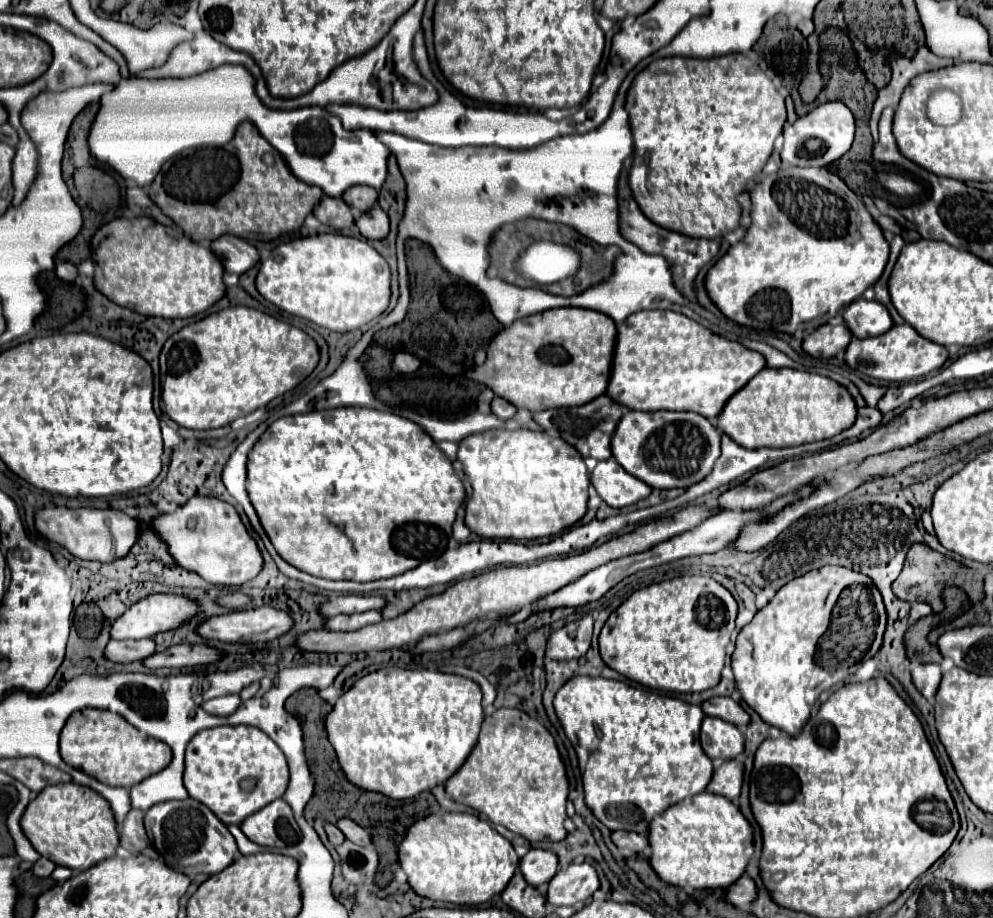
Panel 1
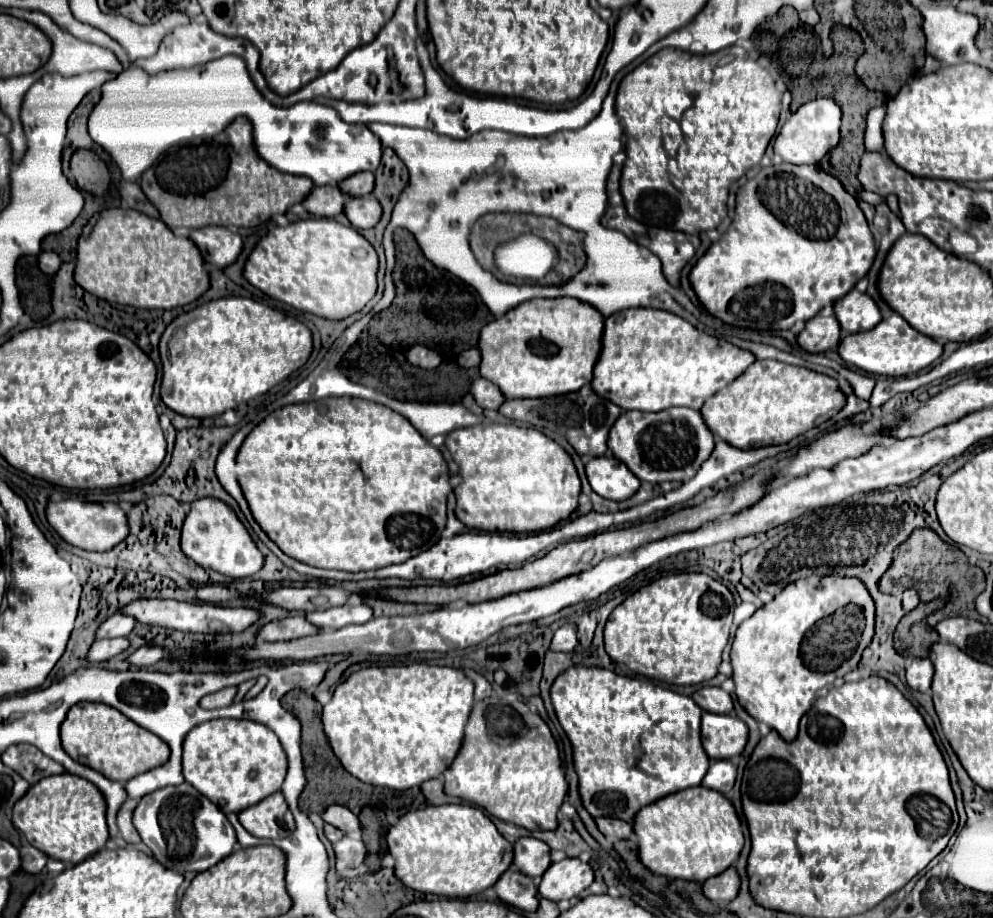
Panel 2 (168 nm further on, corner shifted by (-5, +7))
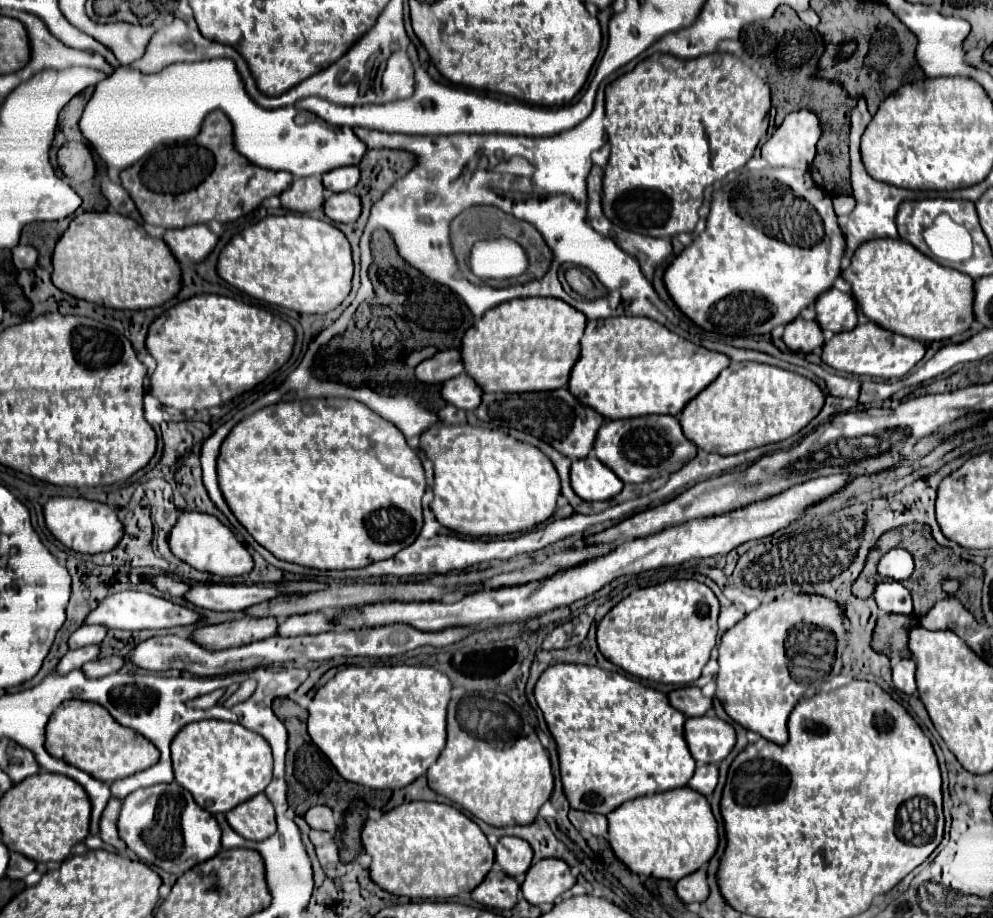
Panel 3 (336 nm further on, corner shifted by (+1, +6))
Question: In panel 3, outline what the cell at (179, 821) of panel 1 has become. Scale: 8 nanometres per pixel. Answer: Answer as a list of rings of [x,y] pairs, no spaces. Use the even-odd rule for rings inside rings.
[[[154,784],[134,790],[124,798],[118,816],[118,834],[126,846],[146,864],[180,876],[192,866],[212,858],[220,850],[220,826],[210,812],[200,808],[180,784]]]

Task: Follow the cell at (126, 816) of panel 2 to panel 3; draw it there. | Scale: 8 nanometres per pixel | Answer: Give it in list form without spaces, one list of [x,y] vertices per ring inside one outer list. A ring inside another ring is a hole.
[[[110,798],[108,806],[104,808],[102,818],[100,818],[100,838],[106,844],[114,846],[118,852],[124,852],[126,844],[120,840],[120,836],[116,832],[116,820],[118,820],[118,814],[120,814],[120,806],[122,806],[122,800]]]

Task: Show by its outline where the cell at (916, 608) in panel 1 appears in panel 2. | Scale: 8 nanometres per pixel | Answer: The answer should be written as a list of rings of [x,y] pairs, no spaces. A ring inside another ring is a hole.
[[[914,589],[904,591],[904,597],[902,597],[902,607],[904,607],[904,611],[906,611],[906,613],[910,613],[914,607],[918,607],[918,603],[920,603],[920,597],[918,597],[918,593],[916,593]]]

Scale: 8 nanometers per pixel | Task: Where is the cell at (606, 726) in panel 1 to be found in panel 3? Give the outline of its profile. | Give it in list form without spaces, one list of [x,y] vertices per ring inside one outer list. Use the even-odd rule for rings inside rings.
[[[554,664],[542,672],[534,698],[544,714],[560,756],[560,774],[570,808],[608,814],[622,802],[686,786],[696,768],[684,740],[684,714],[668,704],[662,692],[646,688],[622,674],[582,664]]]

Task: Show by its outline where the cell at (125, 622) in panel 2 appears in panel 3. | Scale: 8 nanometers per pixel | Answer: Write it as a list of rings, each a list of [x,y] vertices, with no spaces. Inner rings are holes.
[[[80,626],[70,638],[68,638],[68,648],[76,650],[88,644],[100,644],[106,638],[106,628],[104,626]]]

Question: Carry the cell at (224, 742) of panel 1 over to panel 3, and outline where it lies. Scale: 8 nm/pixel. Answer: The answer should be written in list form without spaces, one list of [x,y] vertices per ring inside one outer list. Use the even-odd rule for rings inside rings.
[[[224,720],[186,724],[170,744],[174,780],[186,788],[196,804],[210,814],[228,812],[252,796],[264,792],[272,780],[272,752],[256,732]]]

